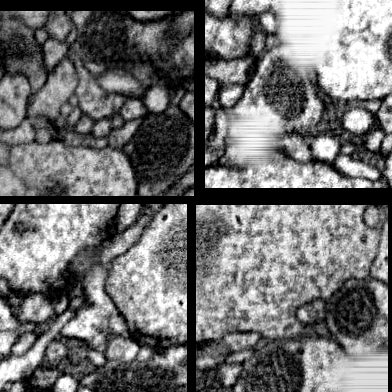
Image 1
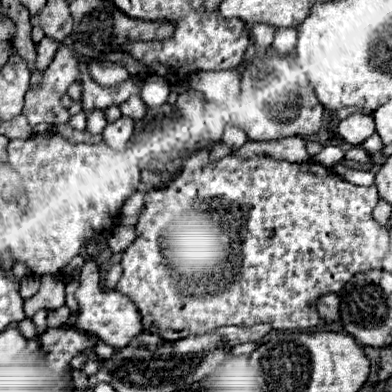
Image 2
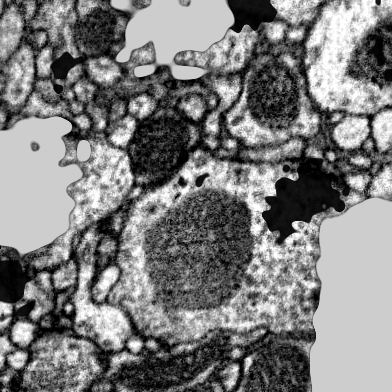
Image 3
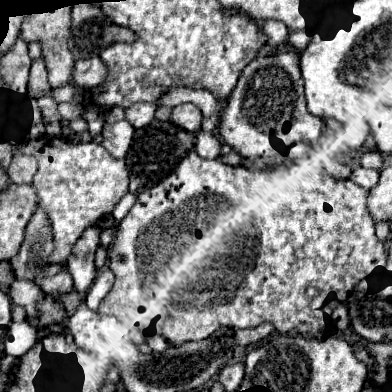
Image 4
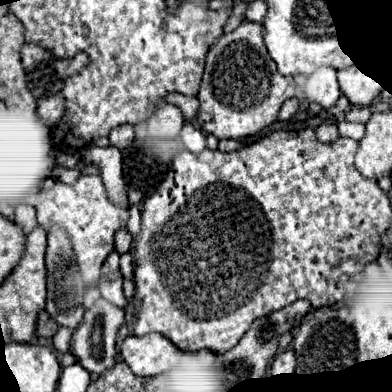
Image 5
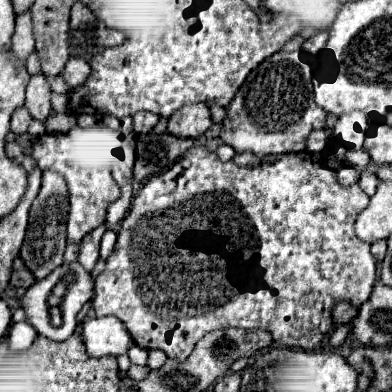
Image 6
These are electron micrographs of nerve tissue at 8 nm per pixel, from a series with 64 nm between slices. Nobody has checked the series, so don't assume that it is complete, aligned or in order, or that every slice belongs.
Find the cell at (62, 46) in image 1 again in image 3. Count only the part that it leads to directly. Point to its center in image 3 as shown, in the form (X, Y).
(45, 58)

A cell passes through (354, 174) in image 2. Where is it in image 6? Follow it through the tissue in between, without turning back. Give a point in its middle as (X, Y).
(368, 182)

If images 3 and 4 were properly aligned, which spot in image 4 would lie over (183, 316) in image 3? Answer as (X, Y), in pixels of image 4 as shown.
(186, 312)

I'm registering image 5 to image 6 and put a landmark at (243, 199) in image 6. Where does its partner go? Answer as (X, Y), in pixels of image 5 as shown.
(242, 184)

